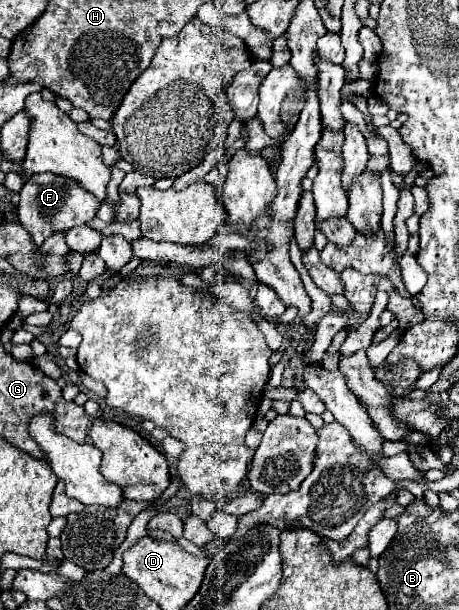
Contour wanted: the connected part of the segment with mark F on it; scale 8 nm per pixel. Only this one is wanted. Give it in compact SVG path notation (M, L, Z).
M34 174L20 190L18 198L18 222L26 226L32 242L38 246L56 232L88 224L96 216L98 208L104 204L98 202L98 198L94 198L88 190L82 190L78 182L70 182L70 178L62 178L58 174Z

